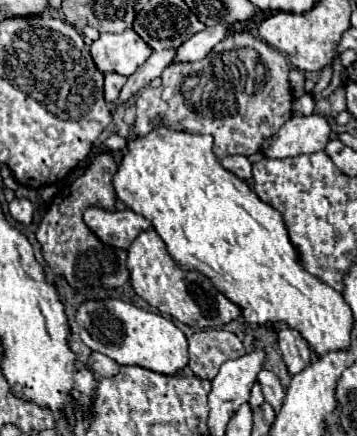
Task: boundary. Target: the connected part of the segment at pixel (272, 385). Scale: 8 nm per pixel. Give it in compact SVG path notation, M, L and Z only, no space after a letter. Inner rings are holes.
M266 368L260 370L258 374L258 384L262 388L262 394L266 398L266 402L278 412L280 406L282 406L282 400L284 400L284 390L282 390L282 384L278 380L278 376Z

